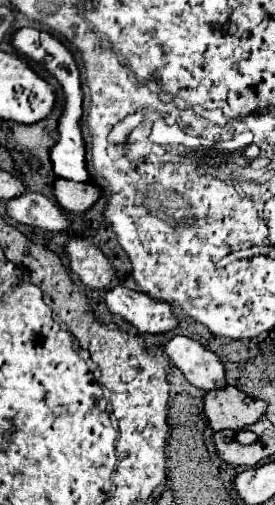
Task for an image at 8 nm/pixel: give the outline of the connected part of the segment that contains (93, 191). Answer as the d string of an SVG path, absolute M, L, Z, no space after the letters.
M57 178L53 182L53 194L63 210L67 212L85 212L99 198L99 188L89 182L73 182Z

